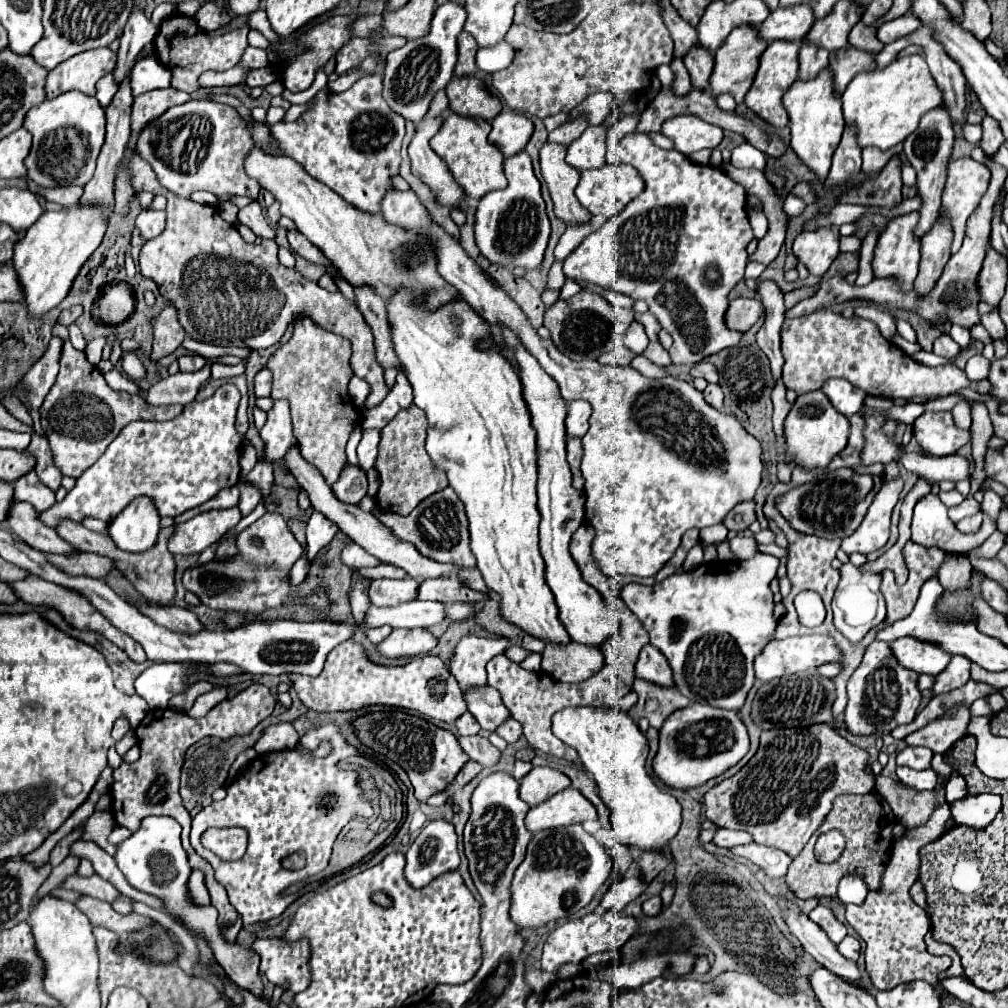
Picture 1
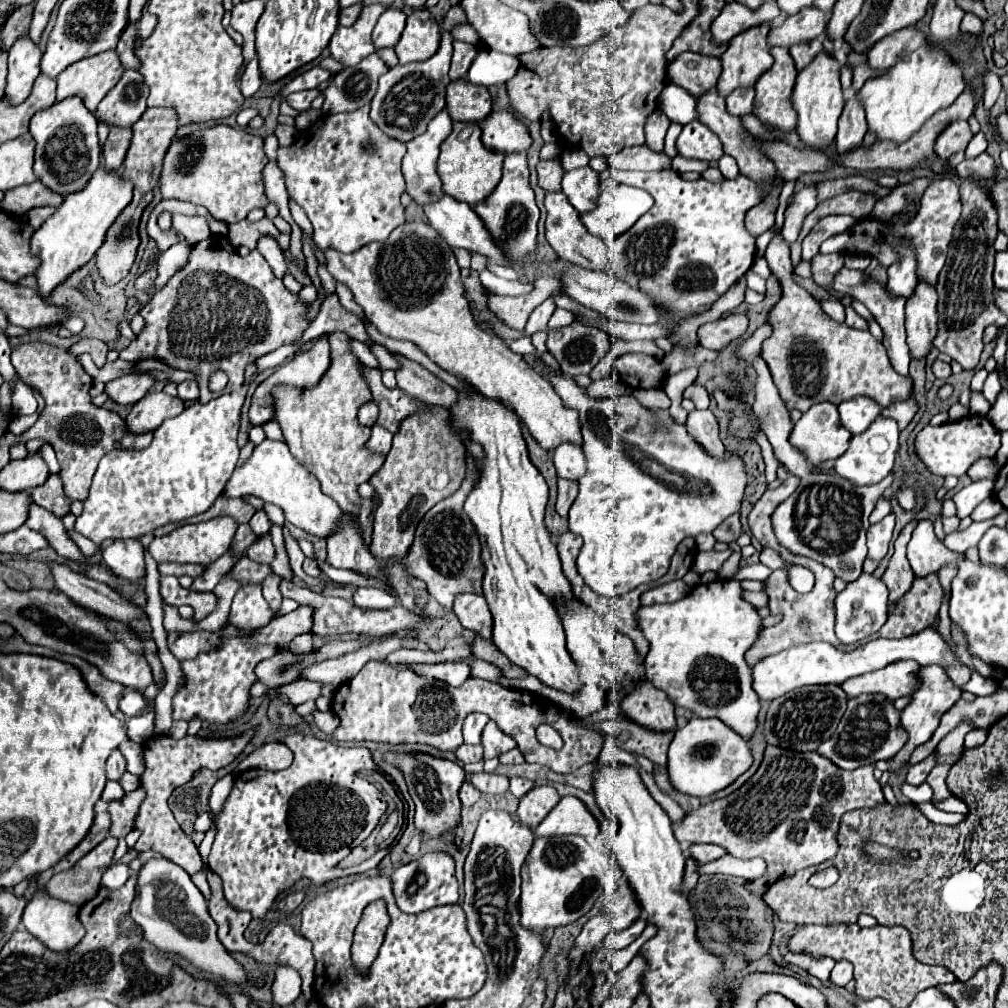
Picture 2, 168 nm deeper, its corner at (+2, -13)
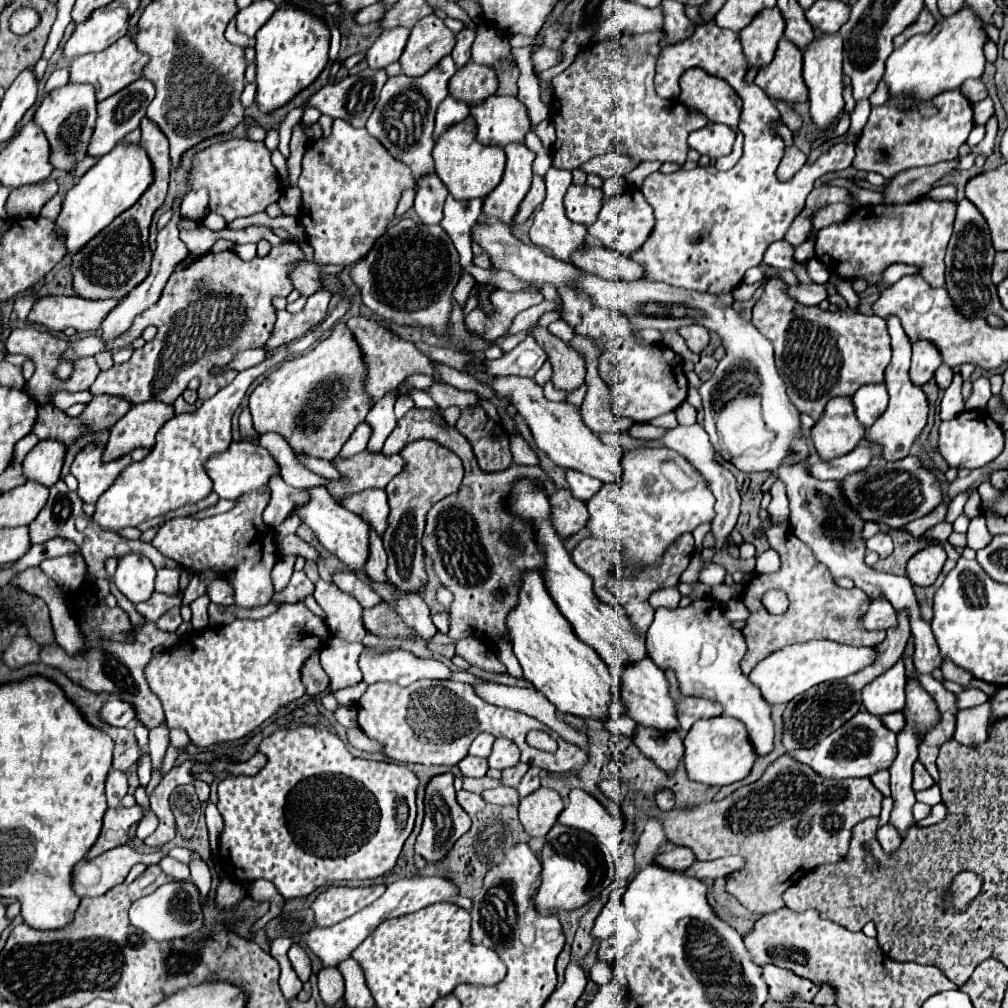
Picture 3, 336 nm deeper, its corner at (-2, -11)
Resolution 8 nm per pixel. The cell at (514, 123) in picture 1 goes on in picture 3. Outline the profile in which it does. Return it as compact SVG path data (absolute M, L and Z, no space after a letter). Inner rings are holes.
M493 95L483 105L471 107L471 117L477 121L477 139L483 145L523 143L531 129L527 107L517 97Z

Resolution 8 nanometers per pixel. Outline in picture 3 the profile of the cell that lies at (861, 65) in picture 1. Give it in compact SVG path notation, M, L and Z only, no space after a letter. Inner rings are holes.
M925 9L921 15L919 15L919 21L915 21L915 25L909 25L903 33L899 33L899 37L895 37L895 41L893 41L893 45L895 47L901 47L907 39L911 39L913 35L917 35L917 33L929 33L931 29L933 29L933 25L935 25L935 19L933 19L933 15Z

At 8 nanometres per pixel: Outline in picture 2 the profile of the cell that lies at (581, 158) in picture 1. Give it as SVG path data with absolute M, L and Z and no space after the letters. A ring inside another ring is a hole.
M589 167L573 169L563 175L561 191L565 193L567 201L579 211L587 213L595 209L595 197L599 195L599 177Z

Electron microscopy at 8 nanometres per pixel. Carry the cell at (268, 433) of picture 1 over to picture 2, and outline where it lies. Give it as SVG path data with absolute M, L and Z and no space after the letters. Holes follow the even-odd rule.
M265 439L261 445L257 445L253 455L241 467L235 467L231 479L227 481L227 487L223 489L223 495L227 497L255 495L267 503L281 507L285 519L291 525L323 539L327 539L335 531L343 515L341 507L321 491L319 481L307 469L303 469L303 465L291 455L287 443L271 439Z

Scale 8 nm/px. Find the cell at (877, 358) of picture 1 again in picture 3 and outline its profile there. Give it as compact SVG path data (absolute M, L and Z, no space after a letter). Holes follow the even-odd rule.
M779 275L767 279L765 293L753 307L753 325L759 329L761 335L765 335L773 343L777 371L787 385L787 395L791 397L791 403L801 413L807 413L817 421L831 397L849 397L863 385L885 383L885 369L891 361L891 345L889 345L885 319L877 315L867 317L851 309L823 311L821 307L807 307L797 303L787 293L787 289L789 285Z

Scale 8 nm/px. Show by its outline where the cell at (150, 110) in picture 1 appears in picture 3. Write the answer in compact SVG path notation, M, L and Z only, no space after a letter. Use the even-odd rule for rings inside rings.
M151 119L141 121L141 147L147 151L151 165L153 165L153 183L149 185L147 193L139 197L139 201L127 209L127 213L121 213L95 241L89 241L87 247L83 247L71 261L73 261L73 287L75 293L87 299L119 299L125 297L143 277L147 275L149 263L151 263L151 251L147 245L149 237L149 223L157 207L163 205L167 195L167 183L169 183L169 169L171 169L171 157L169 157L169 141Z

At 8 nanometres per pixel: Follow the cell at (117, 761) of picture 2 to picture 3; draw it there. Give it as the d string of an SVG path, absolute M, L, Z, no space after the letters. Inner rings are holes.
M111 769L107 775L107 803L109 807L119 807L119 801L127 793L127 775L119 769Z

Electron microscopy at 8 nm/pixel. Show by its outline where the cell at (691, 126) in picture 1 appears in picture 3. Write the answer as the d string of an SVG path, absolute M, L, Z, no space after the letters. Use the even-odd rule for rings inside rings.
M711 123L705 125L703 129L689 133L689 147L711 159L719 159L731 153L733 141L735 141L735 131L723 123Z

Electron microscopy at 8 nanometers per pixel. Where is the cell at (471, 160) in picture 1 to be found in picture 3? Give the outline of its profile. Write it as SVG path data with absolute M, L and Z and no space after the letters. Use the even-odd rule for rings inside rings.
M473 117L463 119L461 123L447 129L439 141L433 147L433 159L435 159L435 171L447 185L449 193L455 199L475 199L475 197L487 197L495 185L499 185L506 165L505 151L501 147L489 147L481 145L477 139L477 125Z

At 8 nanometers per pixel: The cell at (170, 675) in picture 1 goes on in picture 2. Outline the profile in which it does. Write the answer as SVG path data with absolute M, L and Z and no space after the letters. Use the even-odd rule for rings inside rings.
M129 689L129 691L121 697L121 701L119 701L119 709L123 711L125 717L137 717L137 715L145 713L149 707L147 707L147 703L145 703L145 699L143 699L143 695L141 695L139 691Z

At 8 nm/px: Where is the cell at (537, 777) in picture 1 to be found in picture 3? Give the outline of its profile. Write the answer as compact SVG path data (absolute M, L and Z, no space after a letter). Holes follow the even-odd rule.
M539 787L519 801L519 821L531 837L547 835L563 807L565 803L555 789Z

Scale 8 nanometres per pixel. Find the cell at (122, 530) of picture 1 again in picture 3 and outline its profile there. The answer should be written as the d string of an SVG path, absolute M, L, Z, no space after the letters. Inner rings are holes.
M123 555L117 559L117 571L113 575L113 581L131 603L139 603L149 599L155 591L155 567L143 555Z

